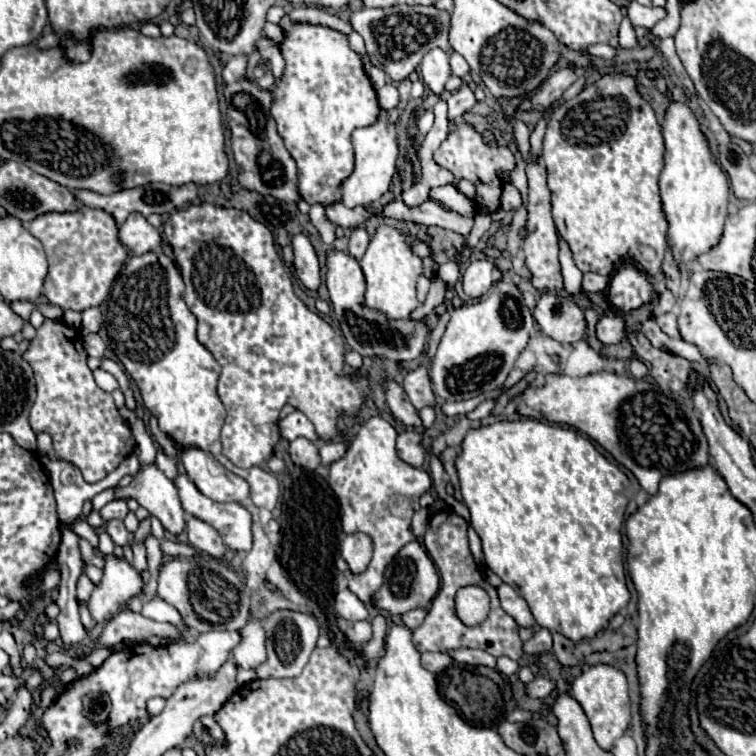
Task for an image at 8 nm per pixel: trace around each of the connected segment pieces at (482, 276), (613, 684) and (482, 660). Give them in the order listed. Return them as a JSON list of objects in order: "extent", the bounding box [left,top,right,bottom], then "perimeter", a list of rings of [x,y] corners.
[{"extent":[461,258,501,298],"perimeter":[[[489,258],[471,260],[461,276],[463,292],[471,298],[481,298],[497,280],[501,280],[501,272]]]},{"extent":[571,664,631,752],"perimeter":[[[607,664],[589,666],[583,670],[583,674],[579,678],[575,678],[575,682],[571,686],[571,696],[581,704],[583,712],[587,714],[597,744],[609,752],[613,748],[615,740],[627,732],[629,722],[631,722],[629,686],[627,686],[627,678],[623,676],[623,672],[619,672],[617,668],[611,668]]]},{"extent":[451,648,495,668],"perimeter":[[[459,648],[451,652],[453,660],[459,664],[469,664],[469,666],[489,666],[495,668],[495,658],[485,652],[485,650],[471,650],[471,648]]]}]

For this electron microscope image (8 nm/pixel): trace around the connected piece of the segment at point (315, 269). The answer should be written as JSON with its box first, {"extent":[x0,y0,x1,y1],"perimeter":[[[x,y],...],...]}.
{"extent":[291,234,321,290],"perimeter":[[[297,234],[291,246],[295,254],[295,270],[299,280],[303,282],[305,288],[317,290],[321,286],[321,270],[319,270],[319,260],[309,238],[303,234]]]}

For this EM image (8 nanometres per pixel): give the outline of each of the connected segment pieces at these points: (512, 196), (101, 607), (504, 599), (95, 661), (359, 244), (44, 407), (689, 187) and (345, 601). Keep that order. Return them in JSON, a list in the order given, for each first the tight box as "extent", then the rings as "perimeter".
[{"extent":[501,184,523,210],"perimeter":[[[505,184],[503,186],[503,194],[501,194],[501,206],[513,210],[513,208],[517,208],[521,204],[523,204],[523,200],[521,200],[519,190],[513,184]]]},{"extent":[87,556,141,624],"perimeter":[[[107,556],[103,580],[99,586],[95,586],[87,608],[97,624],[105,624],[123,608],[131,596],[137,596],[141,590],[141,574],[131,564],[127,564],[127,560]]]},{"extent":[497,584,535,626],"perimeter":[[[501,584],[497,588],[499,592],[499,600],[501,600],[501,608],[513,616],[517,620],[519,626],[535,626],[535,620],[531,616],[531,610],[527,606],[527,602],[509,586],[509,584]]]},{"extent":[74,646,109,666],"perimeter":[[[94,646],[93,650],[91,649],[88,653],[76,656],[74,658],[83,658],[83,660],[87,660],[91,666],[99,666],[99,664],[101,664],[107,656],[109,656],[109,650],[107,650],[107,648],[101,648],[101,646],[97,646],[97,648],[95,648]]]},{"extent":[349,228,369,260],"perimeter":[[[357,228],[351,232],[351,238],[349,238],[349,254],[357,260],[363,258],[365,250],[369,246],[369,236],[365,232],[365,228]]]},{"extent":[23,318,135,482],"perimeter":[[[45,318],[43,326],[37,330],[37,336],[31,340],[29,350],[23,358],[31,364],[35,380],[37,380],[37,400],[29,414],[29,424],[33,432],[49,432],[53,436],[53,454],[55,458],[67,460],[75,464],[85,482],[99,482],[109,472],[113,472],[129,454],[135,450],[135,438],[131,434],[129,424],[121,418],[113,398],[109,392],[101,390],[93,378],[91,368],[87,366],[87,352],[83,348],[83,340],[77,328],[65,324],[63,320]]]},{"extent":[659,102,729,268],"perimeter":[[[671,102],[663,116],[665,168],[659,178],[661,200],[669,222],[669,244],[681,268],[699,254],[711,250],[723,232],[727,218],[729,186],[727,174],[713,160],[705,134],[695,112],[685,102]]]},{"extent":[335,590,367,620],"perimeter":[[[341,590],[335,594],[335,612],[345,620],[365,620],[367,618],[365,604],[351,590]]]}]

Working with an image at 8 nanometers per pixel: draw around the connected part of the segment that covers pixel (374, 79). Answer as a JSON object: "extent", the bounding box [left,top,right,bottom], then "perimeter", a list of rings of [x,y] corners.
{"extent":[367,66,387,90],"perimeter":[[[371,66],[367,74],[369,74],[369,80],[371,80],[371,84],[373,84],[373,88],[375,88],[375,90],[379,90],[381,86],[385,86],[385,84],[387,84],[387,76],[385,76],[385,72],[383,72],[381,68]]]}

